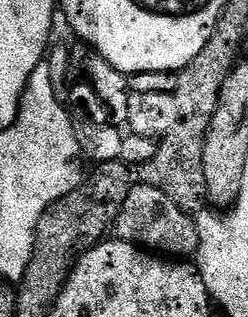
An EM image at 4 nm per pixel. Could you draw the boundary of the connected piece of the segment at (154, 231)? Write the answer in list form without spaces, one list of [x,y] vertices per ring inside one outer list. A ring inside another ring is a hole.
[[[154,182],[145,183],[135,183],[128,198],[124,198],[124,206],[120,206],[118,217],[114,220],[113,235],[151,254],[161,254],[166,258],[193,257],[200,242],[197,219],[191,213],[180,210],[180,206],[168,198],[165,188]]]

